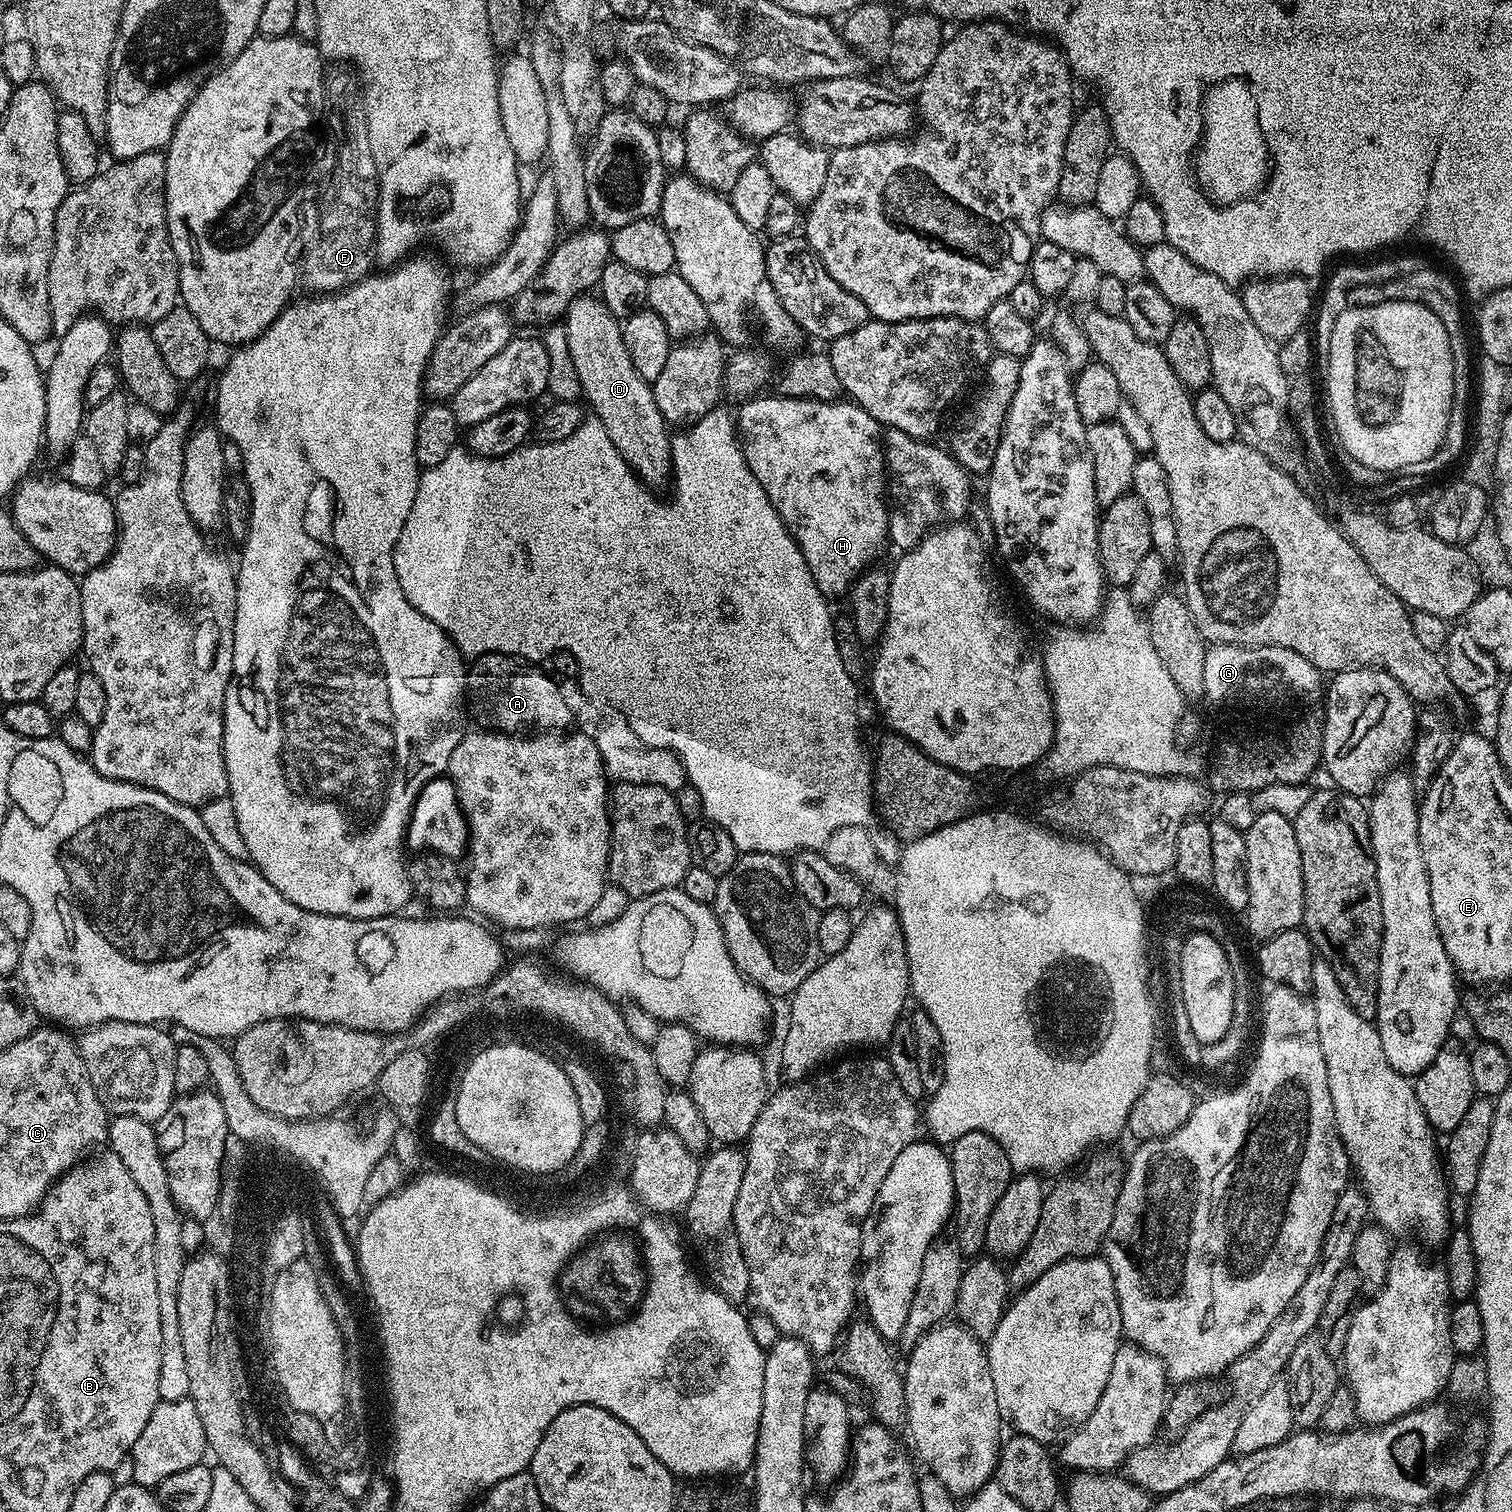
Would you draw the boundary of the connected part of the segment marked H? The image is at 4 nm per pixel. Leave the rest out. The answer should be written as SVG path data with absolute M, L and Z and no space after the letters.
M775 394L764 395L757 395L739 405L738 439L741 448L744 449L746 462L754 474L754 478L758 478L762 490L766 490L774 510L778 510L782 522L788 527L789 534L798 542L798 546L810 566L810 574L814 574L814 582L818 582L818 590L822 590L829 598L840 596L843 592L845 595L849 591L852 581L875 561L872 559L879 554L880 547L888 540L889 505L886 503L886 465L882 447L882 425L874 418L870 418L870 414L866 414L866 410L862 410L857 404L851 402L840 404L841 402L836 400L807 400L806 398L790 398Z

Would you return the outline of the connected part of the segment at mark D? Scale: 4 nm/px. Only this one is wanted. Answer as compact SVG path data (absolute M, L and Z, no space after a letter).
M581 294L569 306L562 323L566 342L570 342L567 363L576 371L576 380L584 391L583 399L591 415L600 421L608 441L614 442L618 454L622 454L649 488L660 490L663 484L665 487L672 474L670 425L662 410L658 410L658 402L654 402L651 383L644 380L642 374L634 370L634 362L630 362L621 321L606 310L603 300L592 294Z

